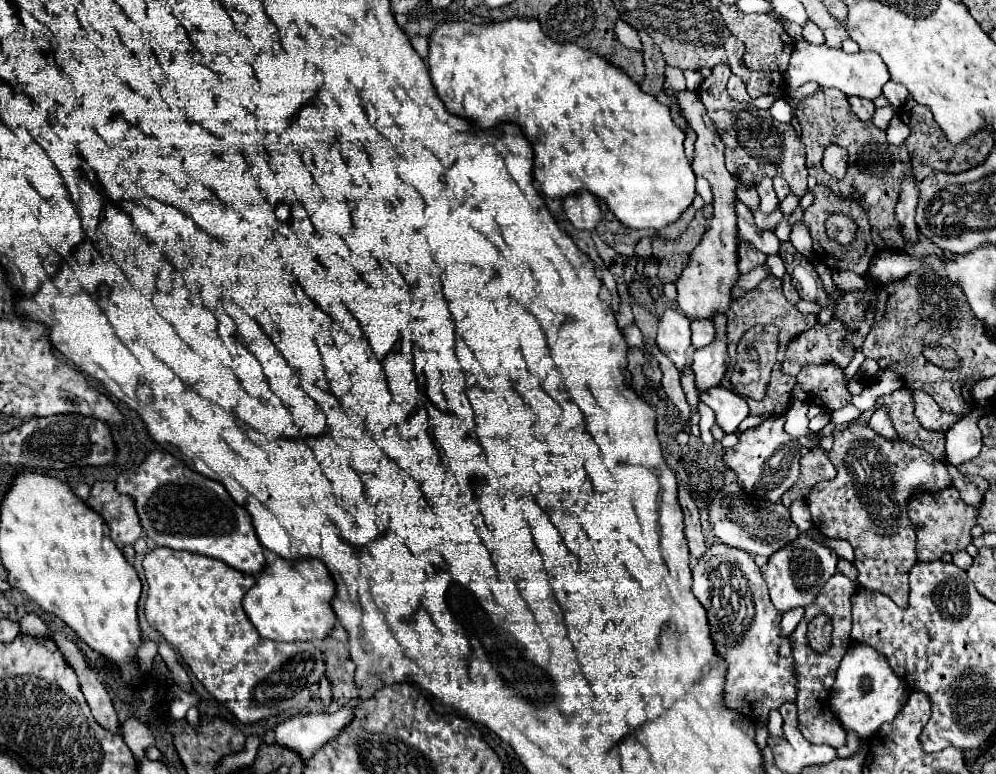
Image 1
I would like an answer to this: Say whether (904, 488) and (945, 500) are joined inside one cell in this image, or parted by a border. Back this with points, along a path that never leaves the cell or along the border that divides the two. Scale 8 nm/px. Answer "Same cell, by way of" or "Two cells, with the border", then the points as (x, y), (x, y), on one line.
Two cells, with the border (916, 549), (917, 535), (915, 525), (908, 515), (910, 503), (919, 494), (934, 496), (940, 493), (940, 491), (948, 489), (948, 487), (953, 487)

